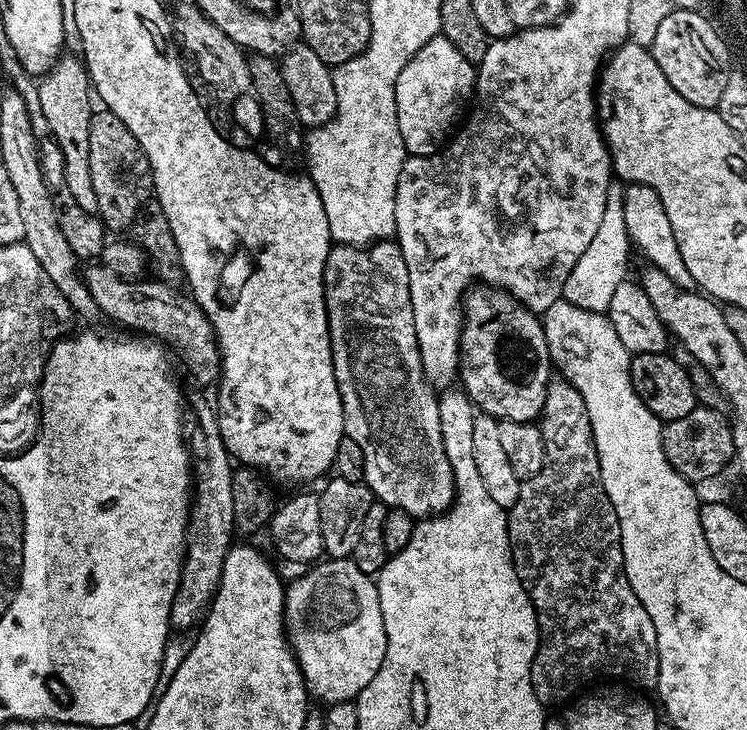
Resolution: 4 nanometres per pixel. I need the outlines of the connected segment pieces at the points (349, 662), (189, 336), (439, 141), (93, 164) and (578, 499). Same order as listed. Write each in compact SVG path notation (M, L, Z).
M350 558L321 559L302 578L287 585L284 634L313 701L321 700L324 706L355 701L386 658L388 639L375 579L358 570Z
M99 262L85 267L82 275L84 285L90 290L101 313L105 312L110 319L125 324L128 327L125 329L155 338L173 353L176 351L198 383L215 385L219 381L220 347L216 331L202 306L198 306L191 295L184 293L183 296L183 291L170 288L155 278L123 280Z
M443 34L430 38L430 42L426 42L426 46L402 66L402 74L398 74L396 83L396 109L398 130L408 156L433 156L440 151L449 139L448 131L457 127L460 111L469 107L476 86L476 73L473 61L462 58L458 46Z
M107 110L93 111L90 122L90 178L94 181L94 194L98 194L96 212L105 229L120 234L131 229L140 209L153 199L152 167L138 146L138 138L130 134L126 122Z
M549 379L538 427L544 439L544 465L538 474L521 483L518 502L508 512L512 562L530 602L536 607L540 627L540 645L532 663L536 696L545 706L559 705L571 701L583 684L599 676L613 676L616 680L629 680L640 688L655 689L660 659L654 622L650 622L650 614L646 614L642 602L638 602L624 573L620 519L600 481L586 402L582 402L582 394L567 380Z

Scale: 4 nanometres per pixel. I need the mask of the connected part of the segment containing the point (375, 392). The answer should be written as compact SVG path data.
M377 240L363 248L352 248L348 244L336 244L326 258L324 267L324 301L328 315L328 329L332 343L332 361L334 362L334 378L338 382L338 390L342 398L344 411L344 431L347 439L358 442L364 455L364 479L373 497L379 503L397 508L413 518L434 517L441 515L452 507L456 498L456 483L450 466L450 460L444 453L442 442L442 422L440 421L440 402L431 384L424 378L424 367L418 350L418 338L414 330L414 310L410 302L410 274L406 270L406 258L402 254L399 243L392 240Z

